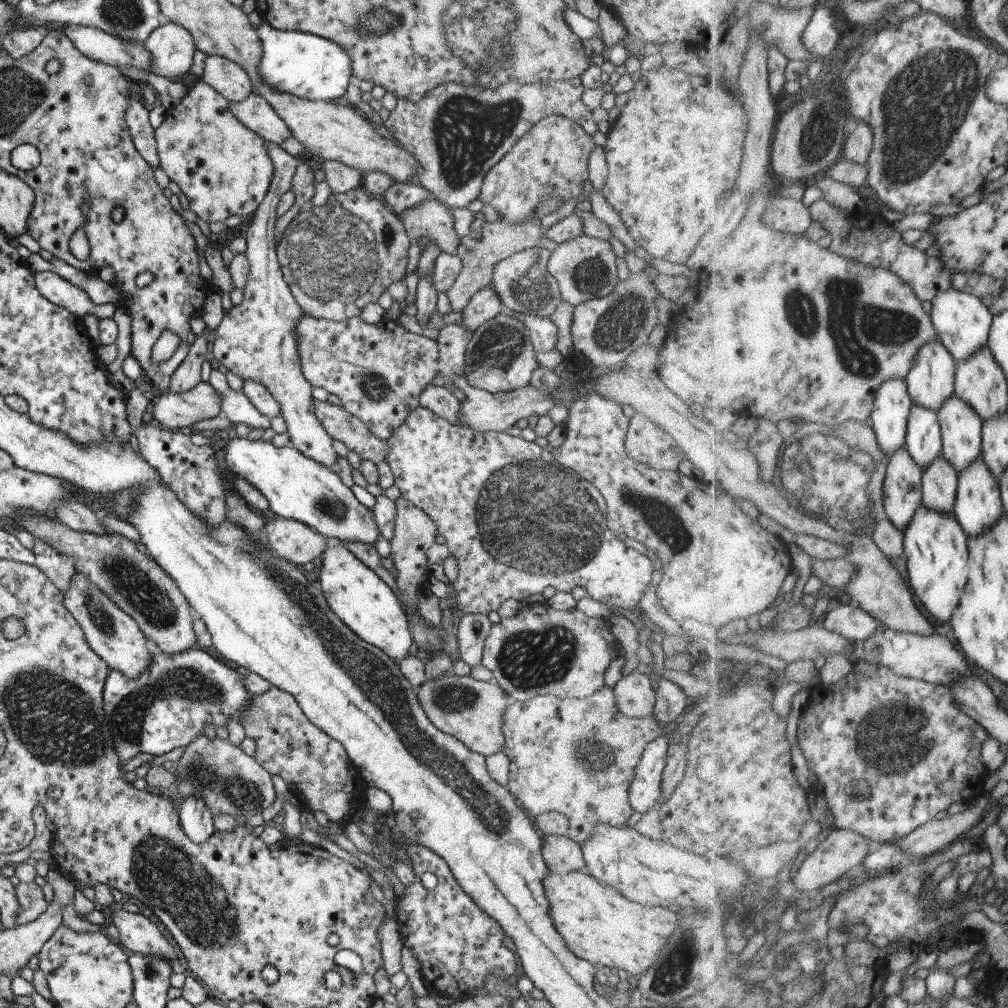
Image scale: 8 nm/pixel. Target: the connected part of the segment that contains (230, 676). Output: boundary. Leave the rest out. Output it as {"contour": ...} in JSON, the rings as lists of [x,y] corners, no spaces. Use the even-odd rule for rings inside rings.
{"contour":[[[199,646],[177,654],[165,654],[154,647],[152,649],[151,664],[145,666],[135,678],[125,678],[121,672],[109,669],[103,685],[103,714],[108,721],[113,750],[117,758],[124,762],[135,754],[161,756],[177,746],[191,744],[197,740],[197,736],[210,733],[215,726],[225,728],[228,720],[241,716],[241,710],[245,710],[252,695],[245,690],[235,670]]]}

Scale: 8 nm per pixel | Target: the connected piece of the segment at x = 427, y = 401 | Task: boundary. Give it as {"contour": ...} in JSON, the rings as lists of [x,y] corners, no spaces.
{"contour":[[[429,383],[419,395],[419,405],[429,409],[433,414],[440,416],[448,423],[457,425],[457,414],[461,412],[459,410],[461,404],[443,386],[433,386]]]}

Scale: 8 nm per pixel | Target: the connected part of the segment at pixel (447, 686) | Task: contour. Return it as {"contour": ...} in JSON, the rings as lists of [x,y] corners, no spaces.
{"contour":[[[443,674],[435,680],[426,680],[415,691],[421,710],[425,712],[429,722],[437,727],[437,730],[454,736],[469,752],[484,757],[491,756],[497,754],[505,744],[501,734],[501,716],[508,707],[507,696],[495,682],[473,680],[469,675],[457,677],[454,674]]]}

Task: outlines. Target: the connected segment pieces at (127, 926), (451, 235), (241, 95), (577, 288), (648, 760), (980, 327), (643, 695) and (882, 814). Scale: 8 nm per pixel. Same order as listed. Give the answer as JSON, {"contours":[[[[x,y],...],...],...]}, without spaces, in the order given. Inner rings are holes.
{"contours":[[[[120,909],[107,915],[107,923],[113,924],[117,929],[117,940],[123,948],[143,956],[161,956],[171,966],[177,961],[175,950],[165,936],[140,913],[129,913]]],[[[430,197],[423,200],[421,204],[401,212],[398,217],[411,240],[425,237],[440,251],[451,255],[455,253],[460,239],[453,228],[453,216],[450,208],[437,199]]],[[[207,55],[200,79],[228,102],[241,102],[254,90],[245,69],[222,56]]],[[[584,234],[555,246],[555,250],[550,252],[546,269],[555,279],[560,294],[559,299],[576,307],[593,298],[609,296],[609,292],[620,281],[617,278],[616,259],[606,240]]],[[[666,733],[651,740],[635,770],[633,780],[627,788],[628,802],[634,812],[644,813],[656,807],[661,796],[661,772],[665,768],[666,750],[669,743]]],[[[954,286],[940,292],[932,302],[931,316],[939,333],[939,339],[947,346],[956,360],[969,360],[973,354],[989,344],[992,334],[993,318],[991,309],[979,297],[961,292]]],[[[631,672],[622,676],[612,688],[617,710],[627,718],[651,717],[655,692],[647,676]]],[[[855,663],[853,671],[837,684],[819,686],[811,694],[811,706],[803,709],[798,719],[797,740],[808,763],[808,768],[816,775],[817,788],[815,794],[823,794],[826,803],[827,815],[836,829],[849,828],[868,837],[873,844],[897,843],[906,836],[915,832],[917,828],[933,820],[939,812],[947,810],[954,802],[974,802],[977,797],[986,792],[986,780],[989,774],[987,767],[981,760],[981,744],[989,740],[989,732],[984,725],[959,710],[957,700],[953,701],[953,692],[943,684],[928,683],[923,679],[913,679],[896,673],[890,667],[879,664]]]]}

